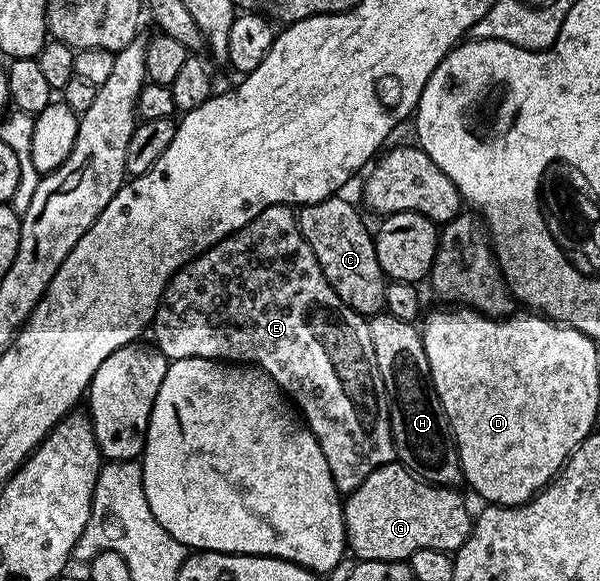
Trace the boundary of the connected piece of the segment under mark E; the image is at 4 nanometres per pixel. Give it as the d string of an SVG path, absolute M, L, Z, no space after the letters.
M270 206L265 208L265 212L261 212L261 216L257 216L249 224L245 224L245 228L233 232L225 240L209 247L203 254L198 254L193 261L186 262L168 280L159 301L159 307L155 309L153 345L171 362L186 358L214 358L221 362L257 366L264 370L297 407L303 421L306 422L315 439L321 444L321 452L325 452L325 460L329 464L329 472L333 472L336 488L339 489L340 495L346 496L363 483L365 476L369 476L369 472L373 472L378 466L384 466L387 462L396 461L395 441L391 439L391 408L387 404L387 393L383 387L381 372L377 372L373 340L369 340L367 323L368 319L353 308L349 308L349 304L345 304L341 300L341 296L337 296L337 292L333 292L329 280L325 280L325 276L317 264L317 256L313 256L313 248L309 248L305 236L299 230L296 211L289 206Z

